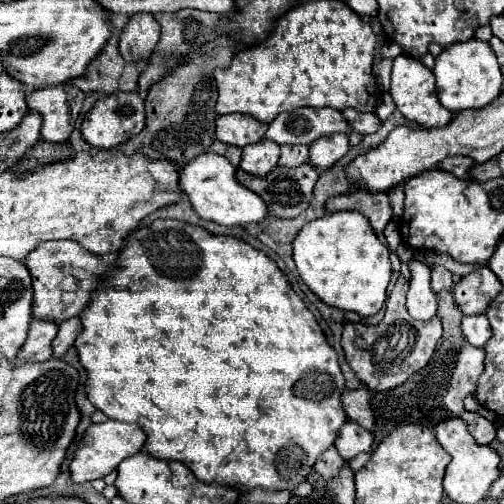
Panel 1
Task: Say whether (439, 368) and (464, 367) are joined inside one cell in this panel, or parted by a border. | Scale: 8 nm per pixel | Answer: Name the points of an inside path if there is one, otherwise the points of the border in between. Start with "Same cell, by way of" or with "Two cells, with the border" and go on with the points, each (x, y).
Two cells, with the border (449, 414), (443, 402), (443, 396), (446, 392), (447, 380), (450, 378), (450, 373), (454, 368), (454, 355), (456, 355), (458, 347), (466, 343)

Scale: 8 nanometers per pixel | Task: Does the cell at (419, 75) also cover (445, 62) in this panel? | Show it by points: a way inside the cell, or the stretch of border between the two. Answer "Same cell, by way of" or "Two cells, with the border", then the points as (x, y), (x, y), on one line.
Two cells, with the border (432, 70), (435, 77), (435, 88), (438, 101), (447, 110), (450, 110), (452, 113), (455, 114)

